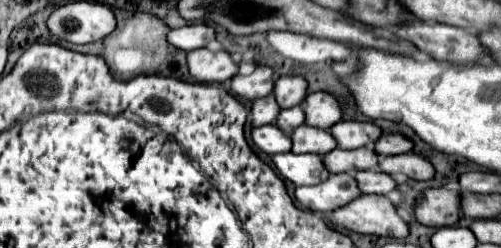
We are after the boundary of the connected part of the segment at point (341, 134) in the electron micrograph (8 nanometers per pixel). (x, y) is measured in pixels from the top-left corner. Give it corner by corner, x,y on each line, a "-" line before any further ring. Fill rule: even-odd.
337,122
331,128
331,134
337,138
339,148
345,150
353,150
353,148
361,148
361,146
373,146
375,140
379,140
381,136
381,128
375,126
373,122

